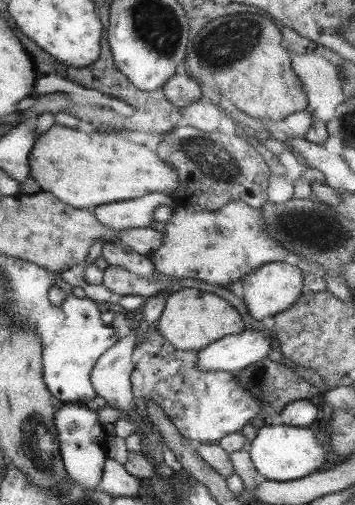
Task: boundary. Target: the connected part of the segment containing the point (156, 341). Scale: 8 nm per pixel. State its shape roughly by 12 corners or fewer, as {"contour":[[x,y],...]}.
{"contour":[[156,325],[142,394],[195,445],[239,432],[261,402],[234,373],[199,370]]}

